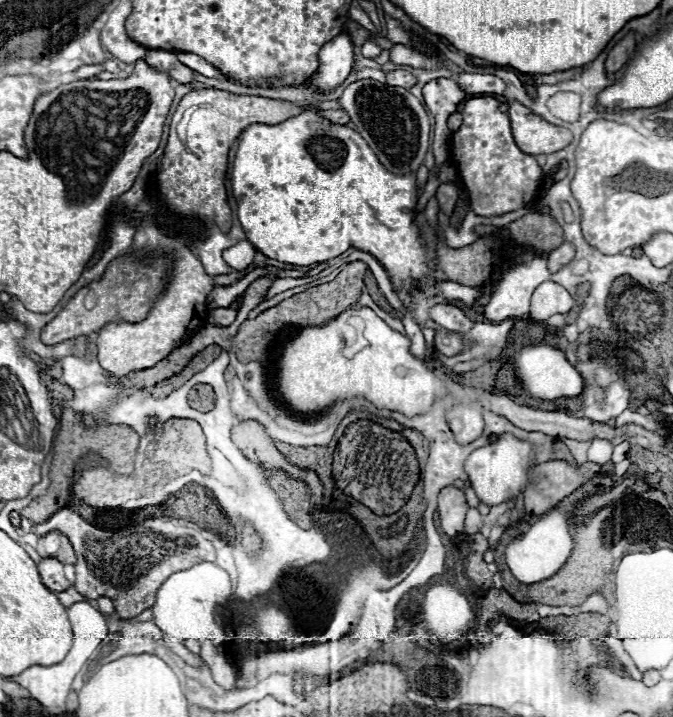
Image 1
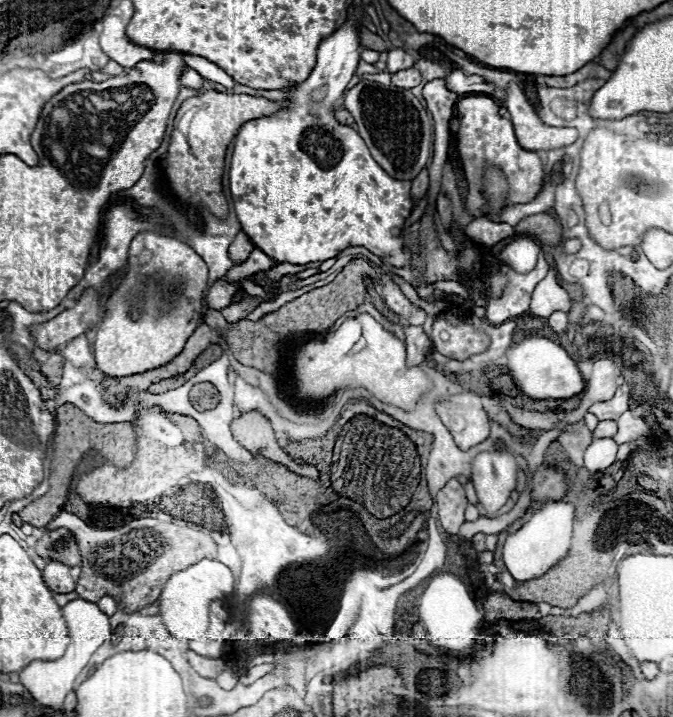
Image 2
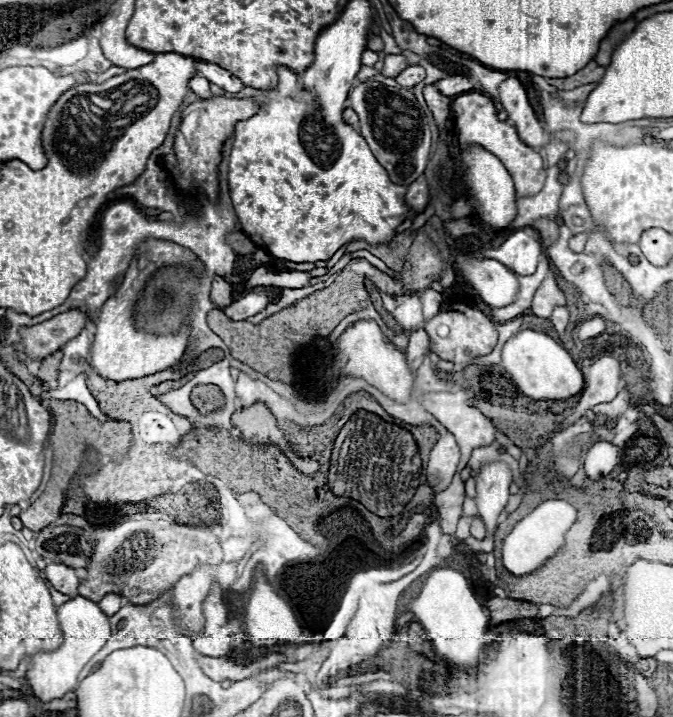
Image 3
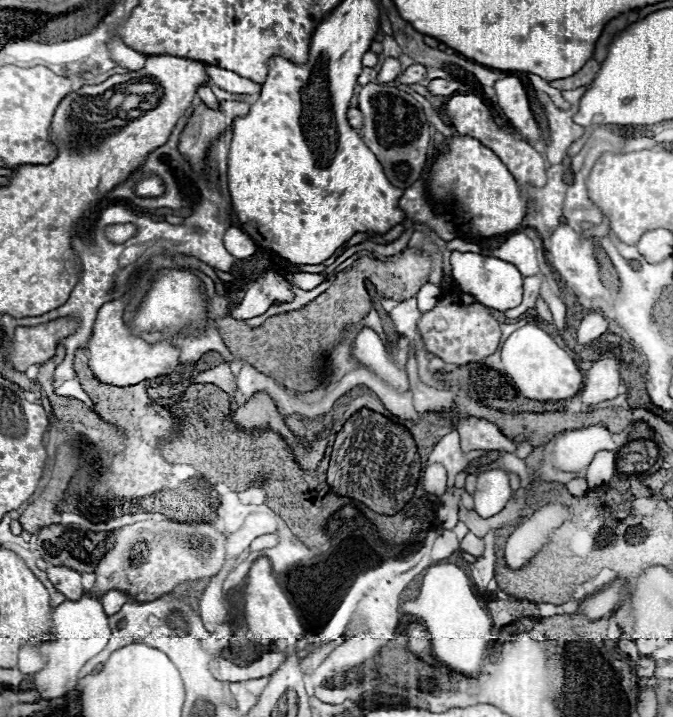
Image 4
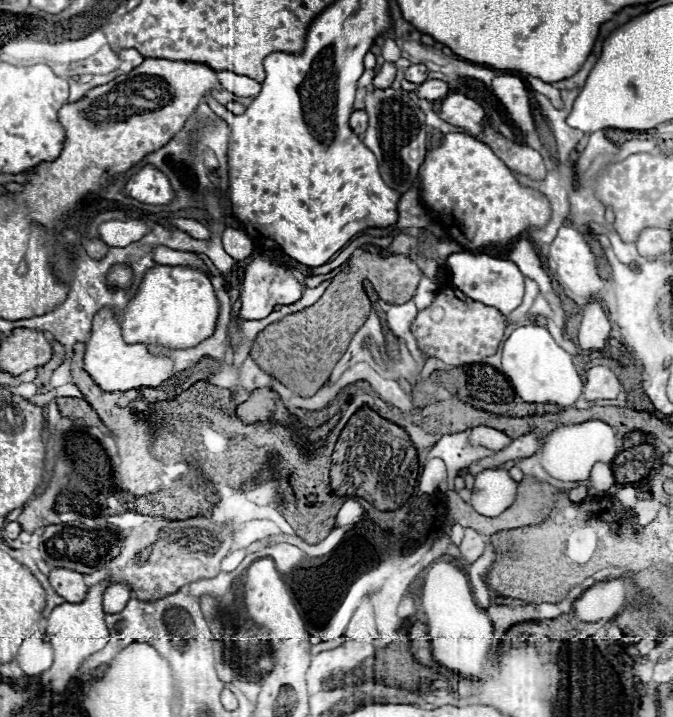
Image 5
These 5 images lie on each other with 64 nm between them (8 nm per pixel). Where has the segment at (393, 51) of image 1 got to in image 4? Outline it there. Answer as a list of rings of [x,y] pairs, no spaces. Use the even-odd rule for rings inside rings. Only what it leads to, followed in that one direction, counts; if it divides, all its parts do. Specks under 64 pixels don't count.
[[[386,58],[386,62],[382,64],[382,70],[378,72],[376,82],[378,82],[378,84],[388,84],[388,82],[392,82],[398,74],[400,74],[400,62],[398,62],[396,58]]]

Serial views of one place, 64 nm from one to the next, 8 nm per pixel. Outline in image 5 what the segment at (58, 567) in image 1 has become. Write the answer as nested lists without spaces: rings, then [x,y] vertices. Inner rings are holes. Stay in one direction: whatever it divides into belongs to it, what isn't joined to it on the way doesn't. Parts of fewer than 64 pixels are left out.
[[[58,568],[58,570],[50,572],[48,580],[50,580],[50,586],[54,588],[54,592],[70,604],[78,604],[78,600],[86,598],[88,586],[84,584],[84,574],[80,574],[80,572]]]

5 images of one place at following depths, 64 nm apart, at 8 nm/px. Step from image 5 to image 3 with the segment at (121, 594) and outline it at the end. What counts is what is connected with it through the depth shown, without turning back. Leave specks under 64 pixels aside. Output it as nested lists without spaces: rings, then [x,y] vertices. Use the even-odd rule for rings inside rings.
[[[110,592],[110,594],[106,594],[98,604],[100,604],[102,612],[106,612],[108,616],[112,616],[114,612],[118,612],[118,608],[122,608],[122,604],[124,604],[124,596]]]

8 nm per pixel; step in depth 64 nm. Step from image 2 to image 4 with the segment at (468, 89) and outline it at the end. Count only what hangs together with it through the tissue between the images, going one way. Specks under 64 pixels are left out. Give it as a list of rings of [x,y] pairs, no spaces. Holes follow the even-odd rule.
[[[436,78],[436,80],[430,80],[428,82],[428,92],[432,96],[452,96],[454,92],[458,92],[460,86],[462,86],[460,82],[450,82],[450,80]]]

